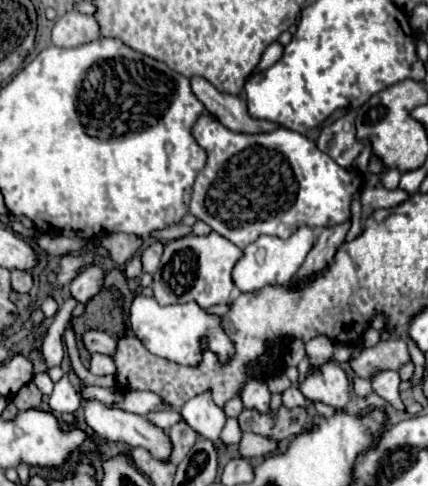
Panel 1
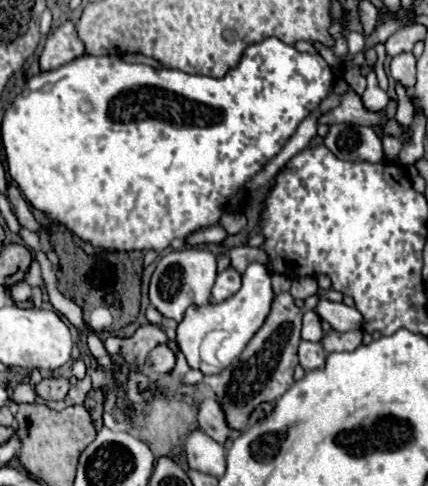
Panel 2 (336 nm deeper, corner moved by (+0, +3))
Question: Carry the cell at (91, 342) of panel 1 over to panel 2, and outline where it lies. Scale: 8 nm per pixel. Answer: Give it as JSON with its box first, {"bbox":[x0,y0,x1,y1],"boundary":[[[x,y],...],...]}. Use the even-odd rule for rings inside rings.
{"bbox":[148,345,176,373],"boundary":[[[158,345],[150,351],[148,361],[156,373],[168,373],[176,365],[176,355],[172,353],[172,349],[168,349],[168,345]]]}

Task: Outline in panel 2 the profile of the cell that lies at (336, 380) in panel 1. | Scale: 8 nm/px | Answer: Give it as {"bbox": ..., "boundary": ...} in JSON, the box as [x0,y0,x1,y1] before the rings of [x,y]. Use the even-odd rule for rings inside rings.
{"bbox":[298,341,326,369],"boundary":[[[300,341],[298,357],[300,357],[300,365],[304,369],[320,369],[320,367],[324,367],[324,361],[326,361],[322,343],[312,343],[312,341]]]}

